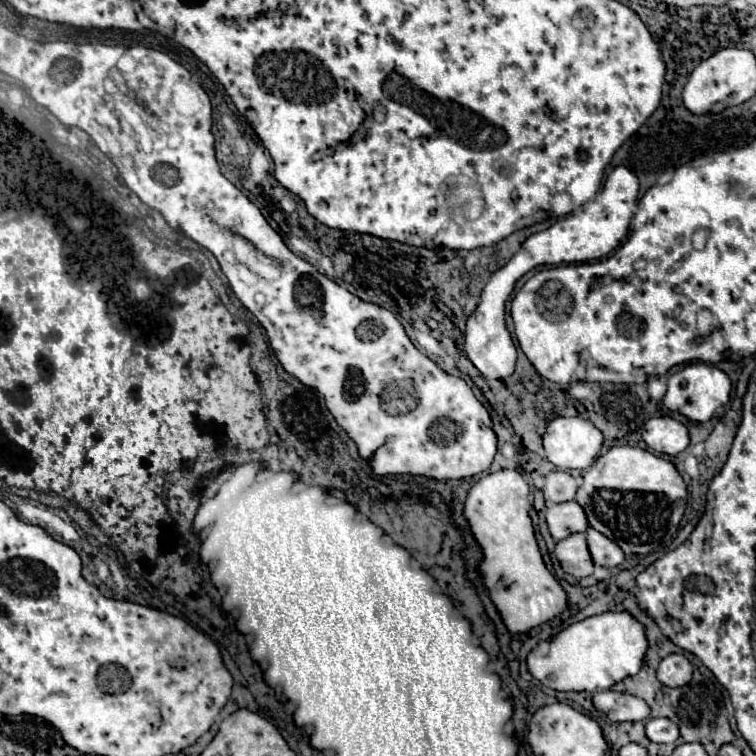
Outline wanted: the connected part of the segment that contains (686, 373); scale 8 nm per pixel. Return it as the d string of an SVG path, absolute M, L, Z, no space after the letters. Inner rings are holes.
M692 362L668 378L668 392L664 396L664 404L668 410L680 412L688 420L708 422L714 412L730 400L730 390L732 382L720 368L704 362Z

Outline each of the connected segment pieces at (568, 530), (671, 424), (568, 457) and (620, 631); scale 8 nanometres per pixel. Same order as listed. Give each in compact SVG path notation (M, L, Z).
M574 500L572 502L564 502L564 504L548 506L546 522L548 522L550 534L552 534L552 538L556 542L564 540L570 534L586 532L586 528L588 528L588 520L586 520L584 508Z
M670 416L650 418L644 424L642 438L648 444L648 448L660 454L668 454L668 456L680 454L690 444L688 428Z
M554 418L542 438L546 458L558 470L588 468L602 448L602 432L584 418Z
M604 612L568 626L552 640L540 642L528 654L528 670L552 690L596 692L612 688L616 682L638 674L646 650L648 640L642 622L638 622L630 612Z

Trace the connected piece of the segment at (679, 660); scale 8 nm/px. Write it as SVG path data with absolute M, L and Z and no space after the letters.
M670 654L660 662L656 674L664 686L684 686L692 678L692 664L684 654Z

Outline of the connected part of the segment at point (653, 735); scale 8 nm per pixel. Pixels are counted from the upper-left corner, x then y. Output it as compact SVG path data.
M652 718L652 720L646 722L646 736L652 742L664 744L664 742L676 742L678 736L680 736L680 732L678 732L678 726L672 720Z

